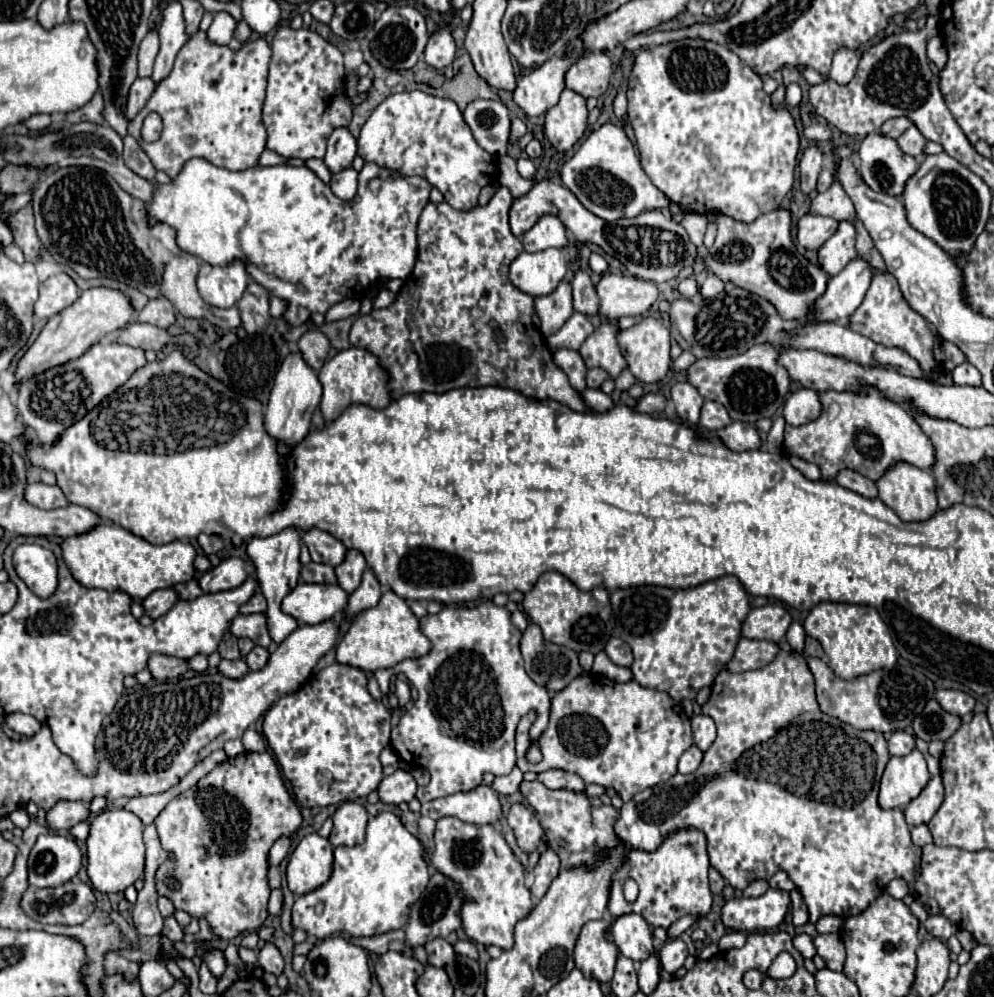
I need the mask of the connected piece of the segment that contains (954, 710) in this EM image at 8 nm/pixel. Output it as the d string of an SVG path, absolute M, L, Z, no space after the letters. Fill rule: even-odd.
M938 690L936 700L946 708L946 712L956 716L964 716L974 710L974 698L960 690Z

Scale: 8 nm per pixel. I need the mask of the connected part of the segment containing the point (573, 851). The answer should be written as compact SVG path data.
M522 782L520 784L522 794L528 798L530 806L536 810L536 816L546 830L546 842L548 848L552 848L562 862L562 868L572 868L578 864L592 866L598 856L604 856L604 852L618 844L614 836L614 822L618 818L618 810L614 806L602 806L594 808L588 802L586 794L576 794L568 790L548 790L544 784L536 782Z

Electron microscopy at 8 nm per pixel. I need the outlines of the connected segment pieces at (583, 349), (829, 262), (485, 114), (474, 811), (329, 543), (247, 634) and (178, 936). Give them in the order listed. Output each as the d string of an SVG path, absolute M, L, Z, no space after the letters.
M602 322L580 346L580 354L588 368L604 368L612 378L626 366L618 346L618 326Z
M840 222L838 232L818 250L820 266L828 276L836 276L848 262L860 258L856 252L856 232L850 222Z
M474 100L464 110L464 120L470 126L476 142L500 158L508 150L510 116L508 108L496 100Z
M484 784L468 792L456 792L444 798L424 802L420 812L422 816L428 816L432 820L454 816L470 824L494 824L502 814L496 792Z
M316 528L310 532L304 532L304 542L314 562L338 566L346 560L346 546L338 538L330 536L328 532L322 532Z
M238 614L230 622L230 632L236 638L250 638L254 644L270 648L272 640L266 628L266 616L264 614Z
M174 916L164 918L164 930L162 930L162 934L168 936L172 942L182 942L184 940L184 928L176 922Z

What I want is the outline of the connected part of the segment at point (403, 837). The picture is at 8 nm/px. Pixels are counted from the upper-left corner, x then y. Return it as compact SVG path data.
M380 812L368 820L366 838L362 844L356 846L338 846L334 848L334 870L330 880L316 888L310 894L298 896L292 908L292 924L294 928L306 930L310 936L326 938L334 932L346 932L348 936L378 936L390 930L404 928L410 920L410 908L424 892L430 880L428 862L424 860L424 846L422 842L410 834L402 820L394 812Z

